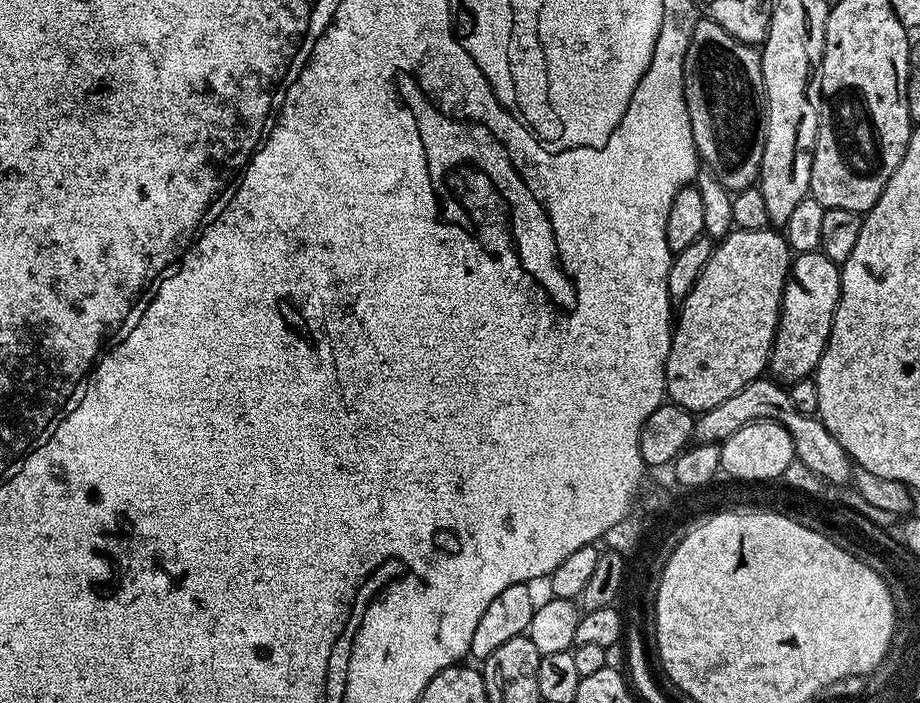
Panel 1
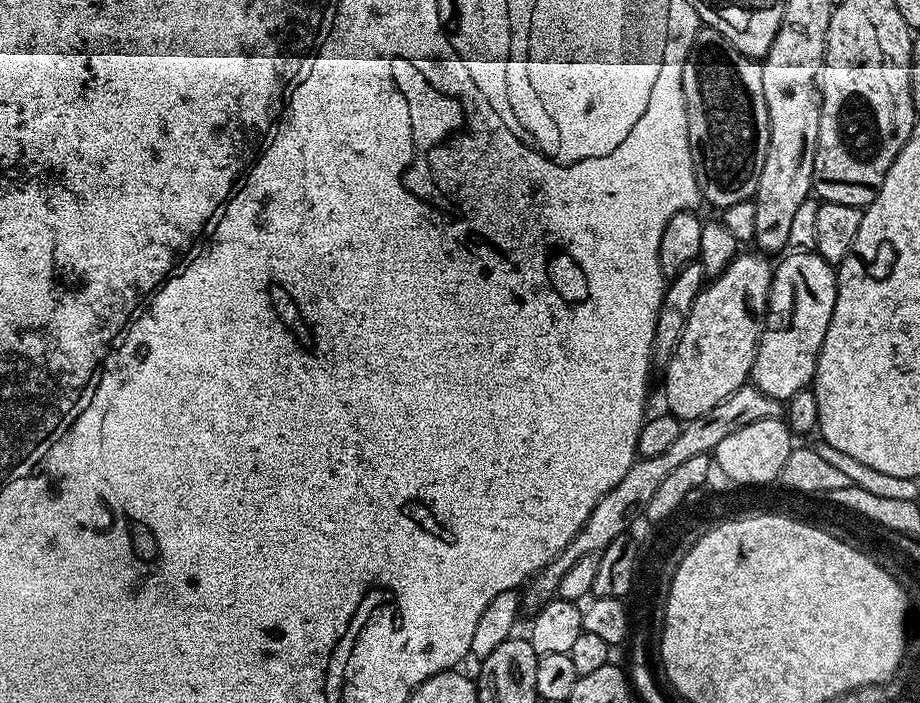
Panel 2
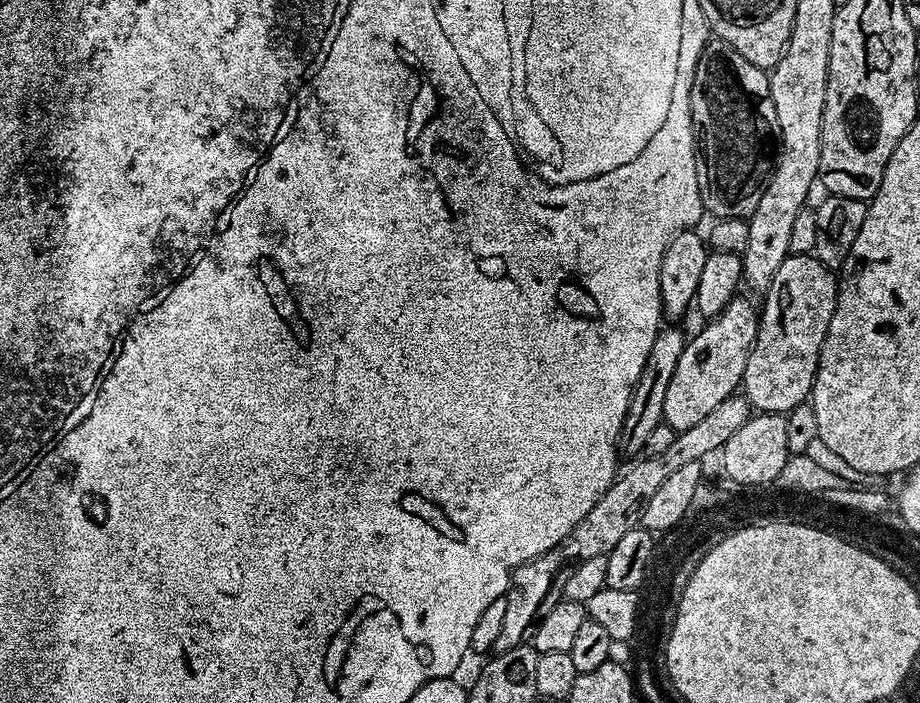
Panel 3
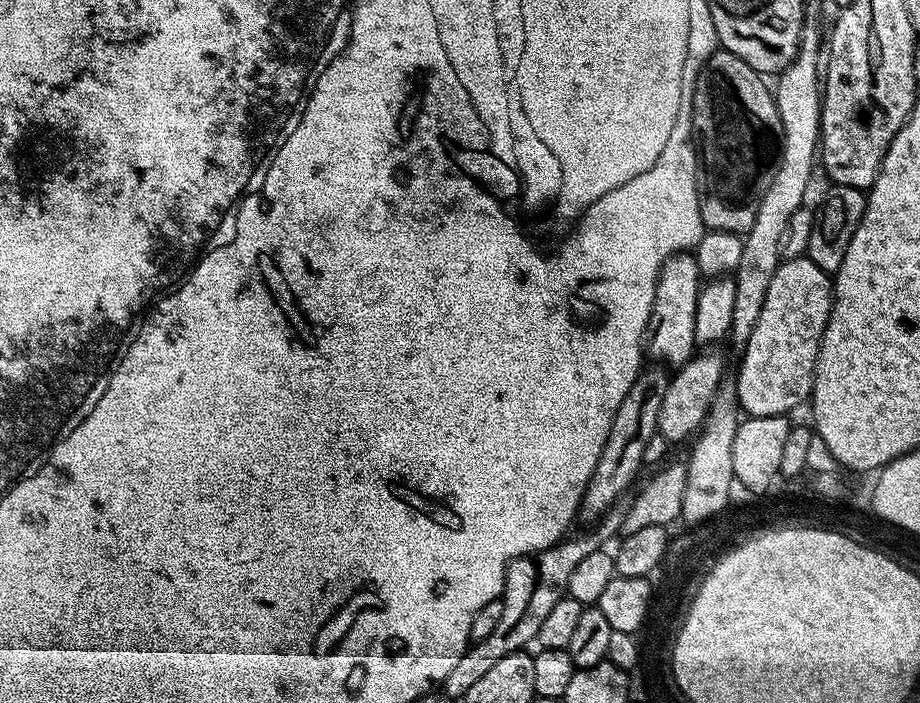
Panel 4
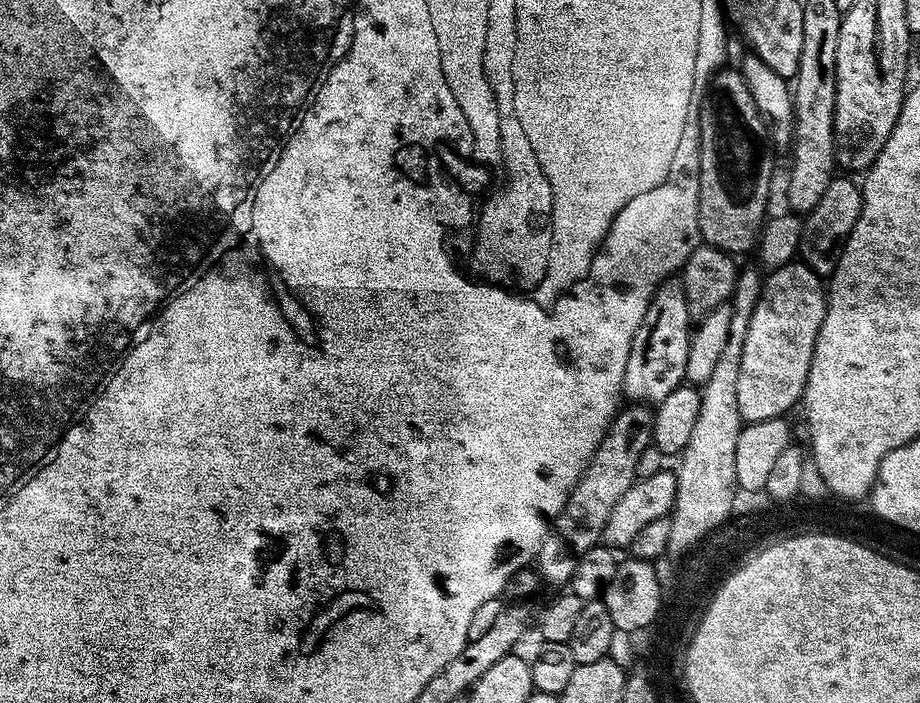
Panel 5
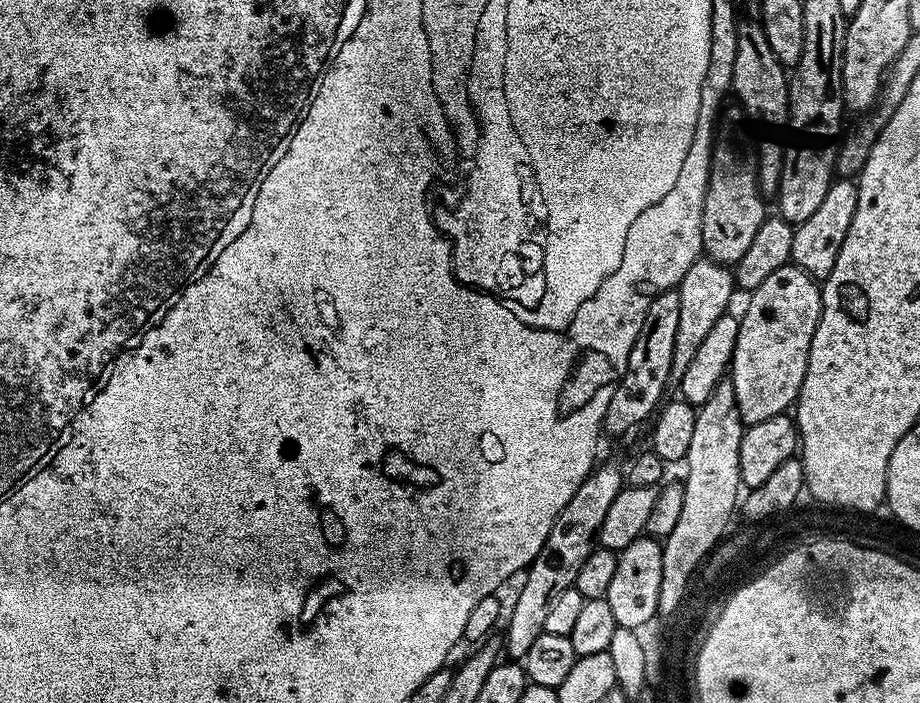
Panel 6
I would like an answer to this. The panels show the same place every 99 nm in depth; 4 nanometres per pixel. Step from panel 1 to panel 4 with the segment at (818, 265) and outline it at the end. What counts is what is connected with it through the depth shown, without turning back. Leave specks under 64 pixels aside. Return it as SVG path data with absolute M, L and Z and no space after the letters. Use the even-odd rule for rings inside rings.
M786 260L776 269L758 326L754 326L750 342L742 349L744 357L736 376L734 395L748 416L788 416L791 408L809 399L833 295L829 273L814 266L812 260Z

